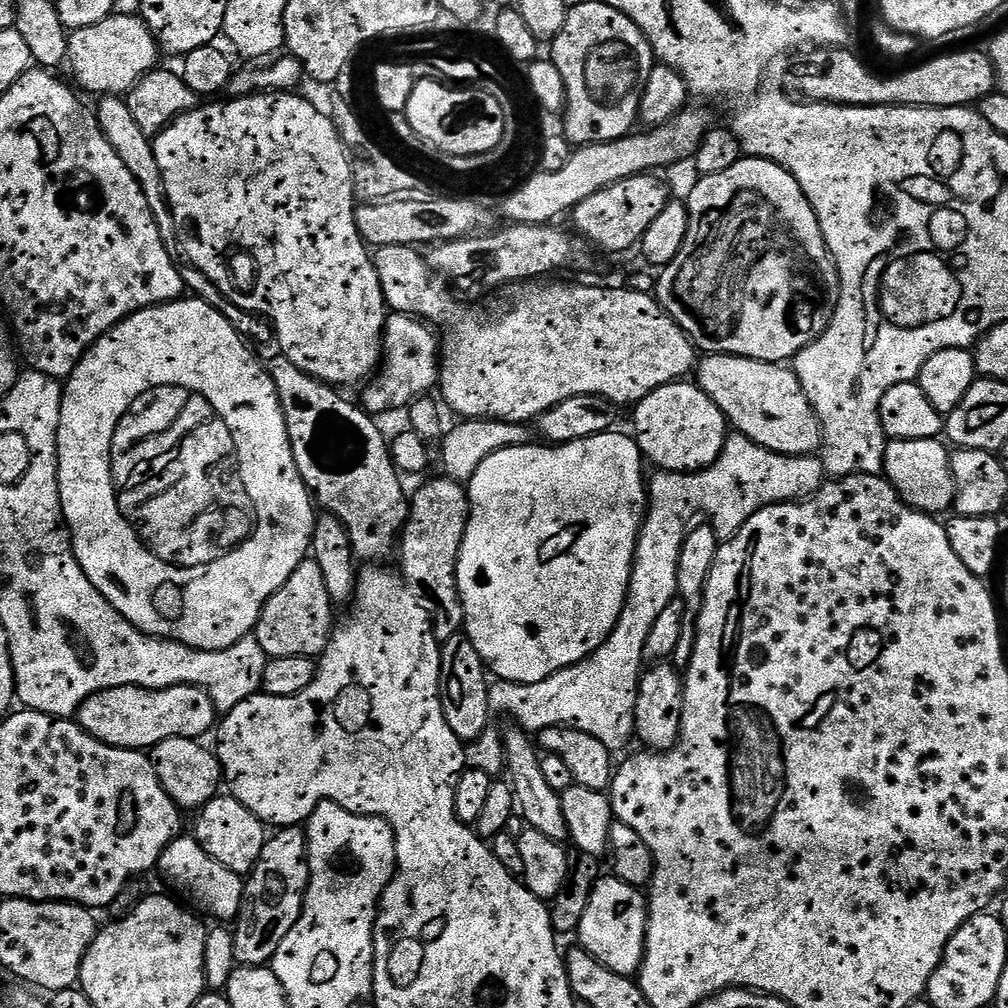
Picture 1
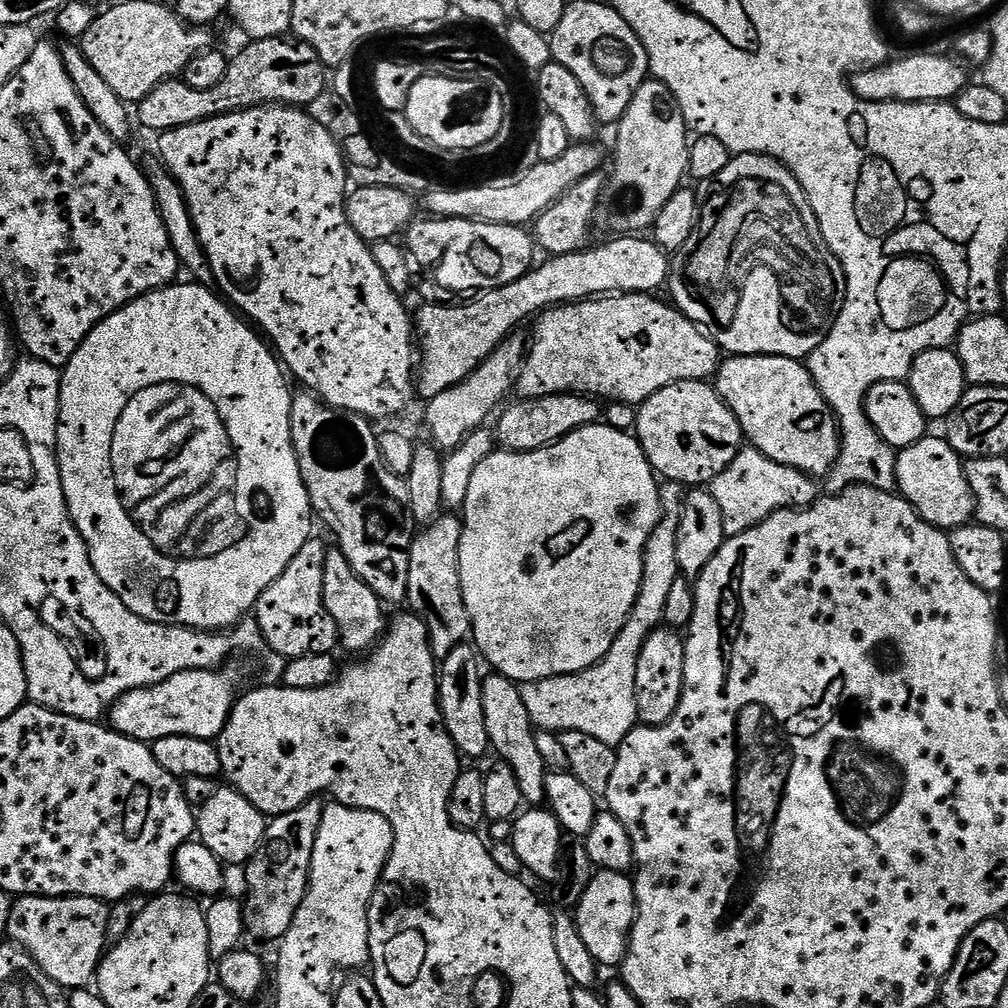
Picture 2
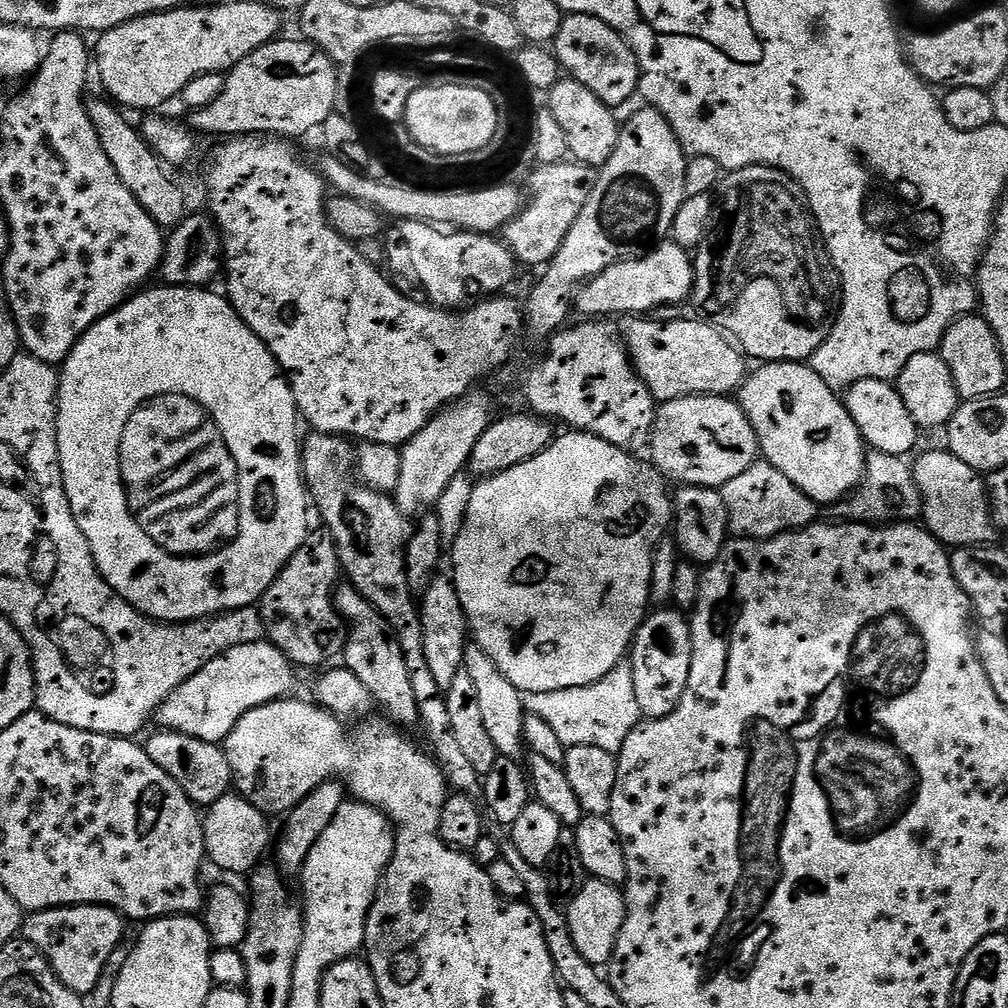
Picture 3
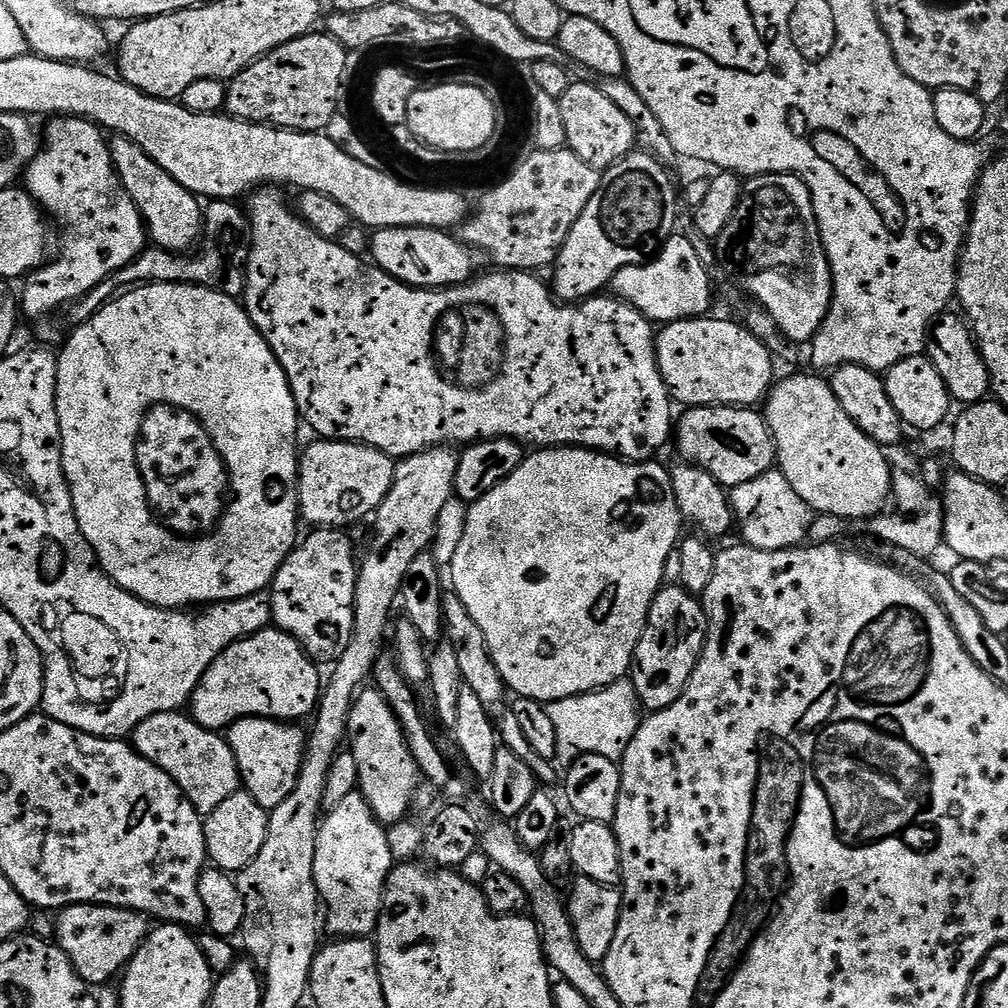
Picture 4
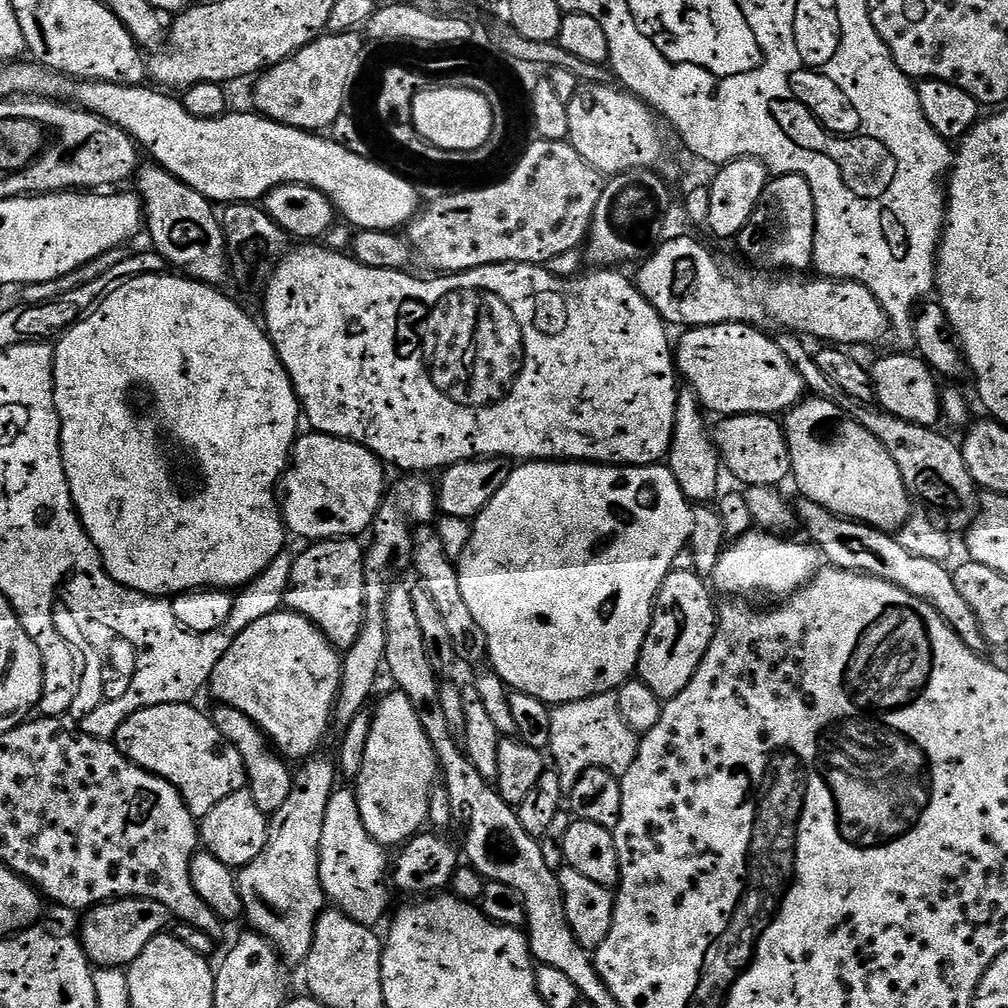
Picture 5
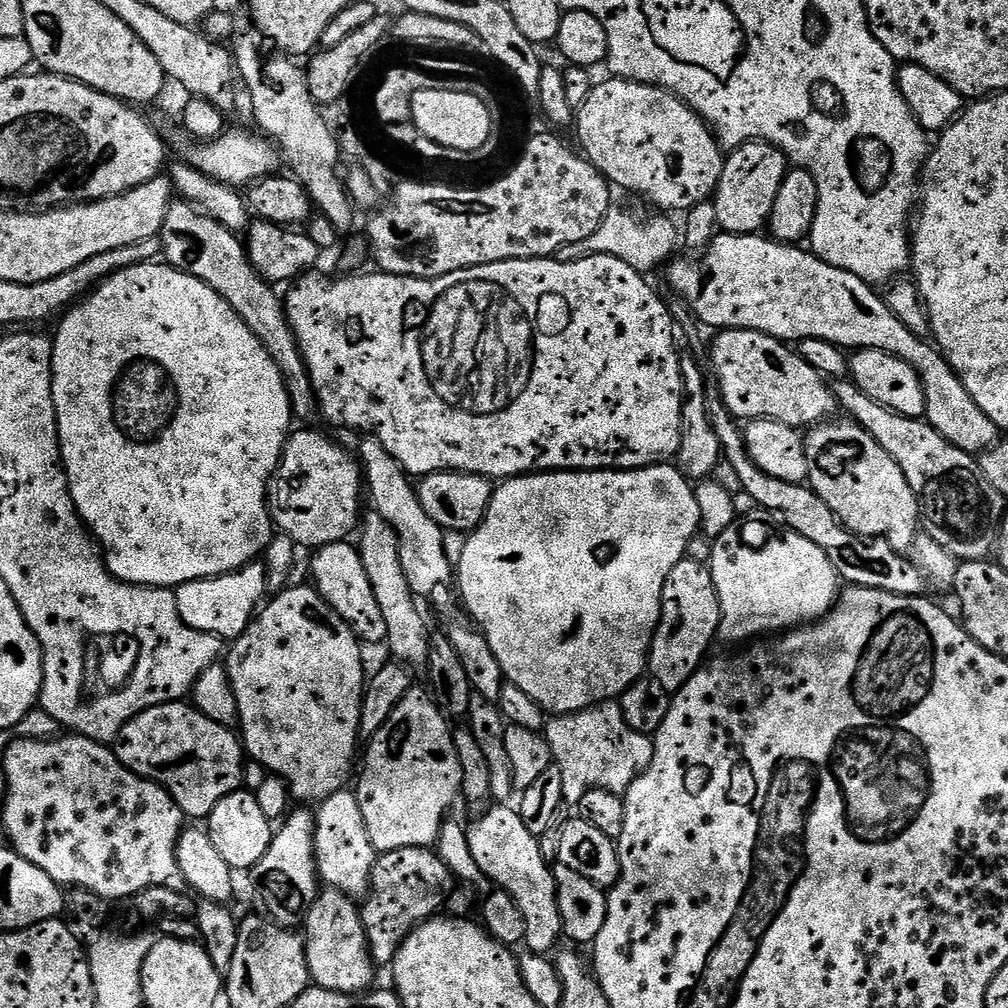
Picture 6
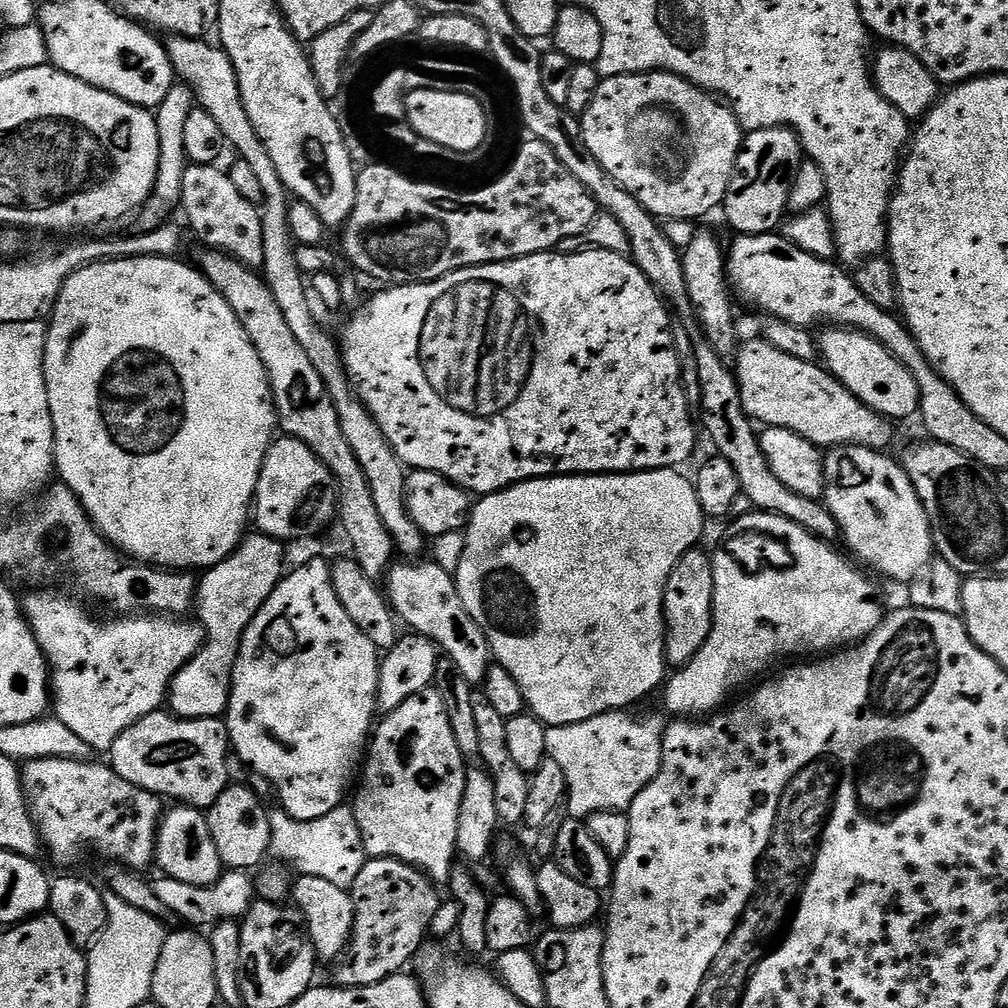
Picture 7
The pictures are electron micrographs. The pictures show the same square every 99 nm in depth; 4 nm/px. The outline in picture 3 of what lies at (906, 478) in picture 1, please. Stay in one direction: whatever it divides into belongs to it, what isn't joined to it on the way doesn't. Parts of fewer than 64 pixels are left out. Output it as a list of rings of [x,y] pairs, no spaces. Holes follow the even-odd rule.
[[[943,447],[940,448],[934,449],[933,452],[922,453],[923,451],[921,451],[915,457],[917,460],[914,460],[914,475],[924,503],[923,527],[927,528],[945,546],[984,546],[995,541],[992,539],[998,536],[998,529],[992,523],[988,490],[981,473],[977,472],[975,468],[966,466],[966,462],[962,462],[962,458],[958,458],[953,452],[949,452]]]

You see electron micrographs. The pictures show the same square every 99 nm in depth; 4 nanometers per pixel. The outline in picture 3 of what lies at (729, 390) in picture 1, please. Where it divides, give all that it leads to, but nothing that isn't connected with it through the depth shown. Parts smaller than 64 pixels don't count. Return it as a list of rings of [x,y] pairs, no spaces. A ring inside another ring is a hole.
[[[773,360],[771,362],[761,363],[757,368],[760,368],[757,372],[749,371],[745,375],[744,383],[738,389],[738,403],[746,414],[750,426],[754,426],[754,434],[760,443],[760,456],[767,463],[774,465],[778,470],[782,470],[782,474],[786,474],[786,478],[790,478],[790,482],[794,482],[794,486],[798,486],[798,490],[805,492],[818,506],[834,505],[839,501],[843,501],[849,494],[855,493],[860,487],[861,481],[864,479],[866,445],[863,438],[860,437],[860,431],[854,422],[854,418],[850,418],[848,409],[844,407],[843,399],[830,386],[826,386],[826,382],[822,382],[819,374],[807,363],[797,362],[795,360]]]

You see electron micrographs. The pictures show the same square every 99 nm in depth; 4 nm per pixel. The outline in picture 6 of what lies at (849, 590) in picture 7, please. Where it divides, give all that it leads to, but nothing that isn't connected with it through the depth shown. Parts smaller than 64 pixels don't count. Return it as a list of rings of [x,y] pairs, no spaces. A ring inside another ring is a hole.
[[[756,516],[749,520],[738,518],[711,541],[710,567],[720,599],[718,636],[728,644],[736,644],[739,640],[752,642],[769,634],[780,634],[785,630],[819,621],[832,611],[832,606],[842,591],[842,581],[834,566],[830,566],[830,558],[826,558],[826,554],[822,554],[822,550],[818,550],[818,546],[814,546],[810,538],[802,538],[802,534],[777,526],[771,519],[768,520],[759,520]]]

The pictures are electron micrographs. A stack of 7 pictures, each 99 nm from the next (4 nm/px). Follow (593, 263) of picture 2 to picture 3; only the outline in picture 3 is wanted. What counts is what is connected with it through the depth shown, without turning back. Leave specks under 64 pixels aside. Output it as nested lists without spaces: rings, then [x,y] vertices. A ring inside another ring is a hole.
[[[660,242],[654,250],[645,251],[635,258],[617,260],[602,274],[589,280],[577,291],[574,308],[584,318],[616,318],[621,314],[652,314],[655,308],[680,304],[692,295],[694,260],[675,242]],[[640,256],[640,257],[639,257]],[[636,259],[637,260],[632,260]],[[619,312],[624,312],[620,313]],[[617,315],[617,316],[616,316]],[[616,316],[616,317],[612,317]]]

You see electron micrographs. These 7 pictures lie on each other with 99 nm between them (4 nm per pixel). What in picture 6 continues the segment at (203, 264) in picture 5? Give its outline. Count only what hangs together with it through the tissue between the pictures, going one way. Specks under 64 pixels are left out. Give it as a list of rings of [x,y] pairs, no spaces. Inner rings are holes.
[[[174,202],[168,208],[158,239],[162,245],[163,259],[167,263],[179,272],[185,272],[206,282],[206,286],[210,286],[210,290],[230,302],[238,318],[242,318],[242,322],[246,322],[246,326],[254,330],[254,334],[260,339],[262,346],[266,346],[270,358],[274,358],[278,370],[284,375],[284,385],[292,403],[293,413],[297,417],[315,417],[318,412],[316,392],[308,378],[308,368],[304,365],[300,347],[296,345],[296,335],[288,324],[281,297],[276,297],[277,289],[252,268],[241,237],[196,205]]]

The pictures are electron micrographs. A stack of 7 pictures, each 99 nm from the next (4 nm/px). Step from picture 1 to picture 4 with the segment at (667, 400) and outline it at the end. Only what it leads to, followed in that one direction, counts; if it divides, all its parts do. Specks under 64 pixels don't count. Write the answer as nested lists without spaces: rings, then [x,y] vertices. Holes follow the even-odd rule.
[[[709,406],[689,407],[685,412],[674,428],[674,444],[676,440],[683,463],[706,470],[728,490],[751,485],[754,478],[773,471],[776,443],[759,411],[748,406]]]

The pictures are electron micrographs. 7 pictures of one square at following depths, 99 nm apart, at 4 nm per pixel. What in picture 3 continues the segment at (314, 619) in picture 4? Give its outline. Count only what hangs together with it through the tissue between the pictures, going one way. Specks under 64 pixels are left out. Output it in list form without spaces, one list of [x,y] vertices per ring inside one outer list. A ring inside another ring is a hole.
[[[327,534],[304,541],[290,562],[264,592],[258,607],[267,639],[287,654],[293,665],[316,668],[327,665],[344,651],[348,629],[336,610],[334,593],[342,576],[336,541]]]

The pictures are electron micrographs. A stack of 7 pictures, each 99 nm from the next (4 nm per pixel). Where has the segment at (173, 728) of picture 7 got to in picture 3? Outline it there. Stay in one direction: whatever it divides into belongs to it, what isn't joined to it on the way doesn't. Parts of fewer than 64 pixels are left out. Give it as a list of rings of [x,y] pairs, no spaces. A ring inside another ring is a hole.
[[[156,730],[156,733],[149,738],[148,744],[146,743],[146,751],[148,757],[159,768],[166,770],[166,774],[170,774],[170,778],[179,782],[182,791],[197,806],[207,806],[218,802],[218,798],[229,795],[230,789],[233,787],[230,762],[220,744],[202,742],[198,738],[181,732]]]

